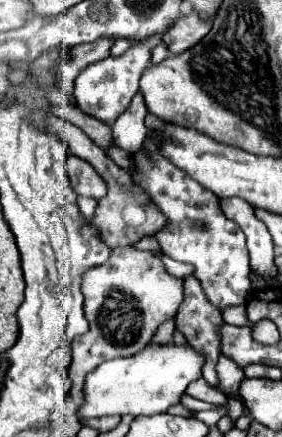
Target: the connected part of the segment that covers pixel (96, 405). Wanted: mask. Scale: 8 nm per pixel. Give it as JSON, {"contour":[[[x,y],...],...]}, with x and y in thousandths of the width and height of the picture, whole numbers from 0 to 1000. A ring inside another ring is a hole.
{"contour":[[[532,787],[475,815],[383,824],[305,860],[298,929],[284,952],[539,952],[589,943],[603,929],[638,920],[667,879],[716,860],[716,838],[723,810],[674,787]]]}

